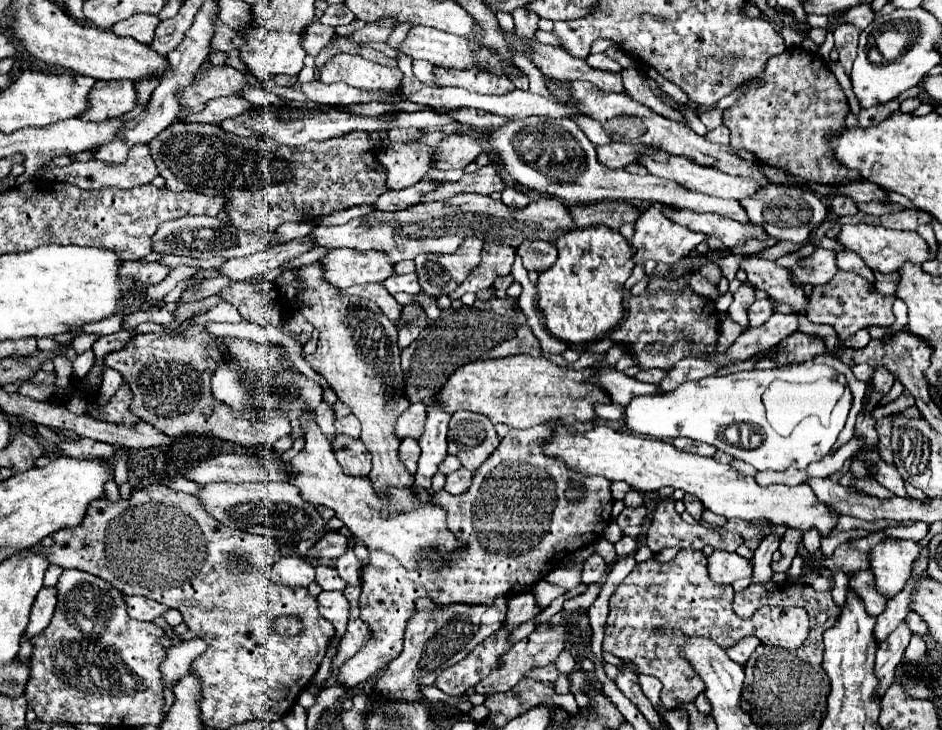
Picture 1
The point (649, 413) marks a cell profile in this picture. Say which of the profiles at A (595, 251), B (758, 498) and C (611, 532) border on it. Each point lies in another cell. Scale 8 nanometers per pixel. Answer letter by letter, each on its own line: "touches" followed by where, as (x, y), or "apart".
A: apart
B: touches (649, 437)
C: apart

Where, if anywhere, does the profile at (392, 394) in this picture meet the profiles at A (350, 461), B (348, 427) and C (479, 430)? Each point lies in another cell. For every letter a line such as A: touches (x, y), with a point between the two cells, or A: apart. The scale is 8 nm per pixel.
A: touches (369, 453)
B: touches (359, 423)
C: apart

